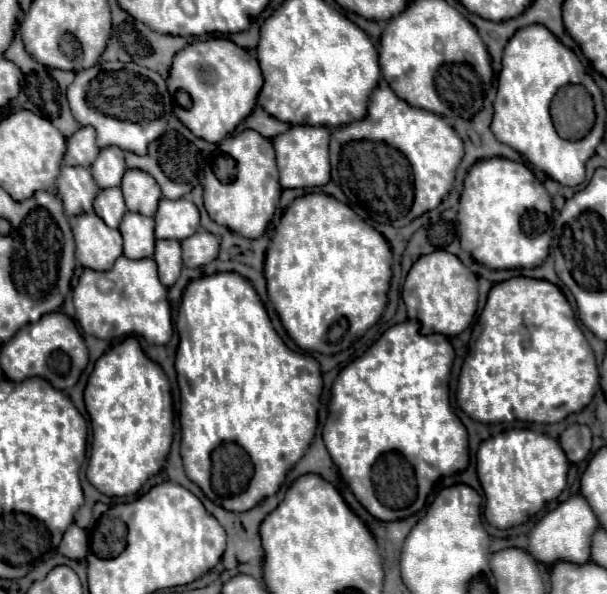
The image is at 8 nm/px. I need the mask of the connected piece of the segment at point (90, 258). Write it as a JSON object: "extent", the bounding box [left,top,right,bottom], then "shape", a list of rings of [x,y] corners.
{"extent":[71,212,123,270],"shape":[[[95,212],[87,216],[75,216],[71,224],[77,260],[91,270],[111,270],[115,260],[123,254],[121,234],[113,228],[107,228],[107,224],[103,224]]]}

